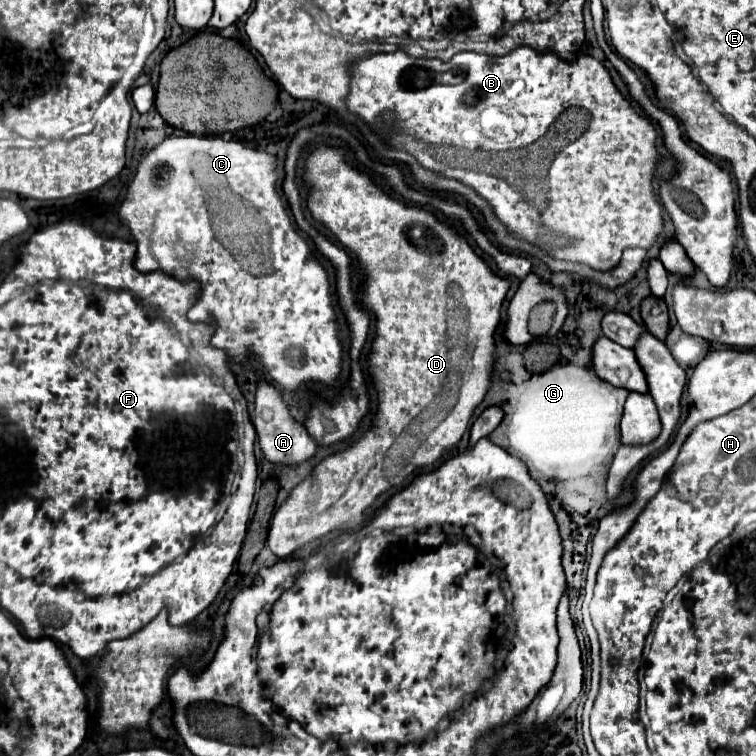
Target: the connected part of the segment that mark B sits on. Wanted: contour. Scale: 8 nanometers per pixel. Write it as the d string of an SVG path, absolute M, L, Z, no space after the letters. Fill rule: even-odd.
M521 46L521 48L517 48L517 50L513 50L511 54L507 54L507 56L501 56L501 58L497 58L497 56L485 56L485 54L475 54L475 52L459 52L459 54L455 54L449 62L441 62L441 60L421 60L421 58L411 58L411 56L407 56L403 50L397 50L397 52L393 52L393 54L375 54L375 56L369 56L369 58L363 58L363 60L357 60L353 66L351 66L351 72L353 72L353 80L351 80L351 92L349 92L349 98L347 98L347 106L349 106L349 110L351 112L355 112L355 114L359 114L375 132L383 132L383 134L387 134L387 132L393 132L393 136L391 136L391 144L395 146L395 148L405 148L407 152L411 152L417 160L419 160L419 164L421 166L425 166L425 168L429 168L429 170L433 170L433 172L441 172L443 176L447 176L447 178L457 178L457 180L461 180L461 182L465 182L467 186L471 186L471 188L475 188L475 192L479 192L491 206L493 206L493 210L495 210L495 214L497 214L497 218L513 232L513 234L517 234L519 238L525 238L525 240L529 240L529 242L533 242L533 244L539 244L539 246L547 246L547 248L551 248L549 252L555 256L555 258L561 258L561 260L571 260L571 262L583 262L583 264L587 264L587 266L591 266L591 268L595 268L595 270L609 270L609 268L613 268L613 266L617 266L619 264L619 258L621 258L621 254L623 254L623 250L625 248L635 248L635 246L639 246L639 248L649 248L653 242L655 242L655 238L659 236L659 232L663 230L663 224L655 224L655 216L661 216L661 204L659 204L659 200L657 200L657 196L653 194L653 186L651 186L651 178L653 178L653 170L655 170L655 166L657 166L657 150L655 150L655 138L657 138L657 134L655 134L655 130L653 130L653 126L651 126L651 122L645 118L645 116L639 116L635 110L633 110L633 106L631 106L631 102L615 88L615 84L611 82L611 76L607 74L607 70L603 68L603 64L599 64L595 58L591 58L591 56L585 56L585 54L581 54L579 58L577 58L577 62L573 62L573 64L567 64L567 62L563 62L563 60L559 60L555 54L537 54L535 50L531 50L531 48L527 48L527 46ZM543 140L575 140L575 142L571 142L571 144L567 144L561 152L557 152L557 154L553 154L553 148L551 148L551 152L547 154L547 146L543 146L541 142ZM547 156L555 156L551 162L547 162Z

